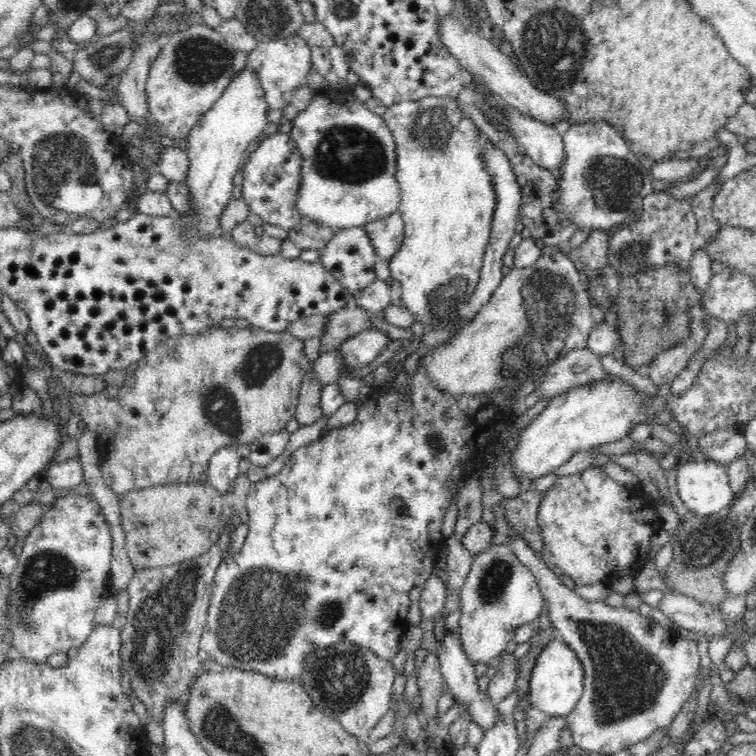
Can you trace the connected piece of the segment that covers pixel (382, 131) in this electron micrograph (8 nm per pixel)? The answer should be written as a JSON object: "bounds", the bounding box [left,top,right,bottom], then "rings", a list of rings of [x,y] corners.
{"bounds":[289,88,401,228],"rings":[[[330,88],[325,92],[316,93],[314,98],[310,100],[308,108],[303,112],[299,112],[296,118],[290,122],[292,125],[292,131],[289,136],[294,139],[296,145],[298,145],[298,150],[302,153],[302,186],[300,186],[300,192],[298,192],[298,200],[296,200],[296,209],[302,213],[302,216],[308,221],[312,220],[314,222],[325,224],[329,227],[335,228],[352,228],[352,227],[362,227],[364,224],[372,222],[378,218],[385,218],[394,214],[398,211],[401,202],[401,188],[398,184],[396,176],[396,141],[392,131],[387,128],[385,121],[381,116],[373,114],[368,108],[368,104],[360,102],[359,100],[354,100],[353,96],[344,96],[342,92],[337,92],[336,89]]]}

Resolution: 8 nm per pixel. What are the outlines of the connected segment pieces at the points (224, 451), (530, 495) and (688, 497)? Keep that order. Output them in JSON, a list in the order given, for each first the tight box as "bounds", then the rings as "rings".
[{"bounds":[208,446,240,494],"rings":[[[222,446],[209,461],[208,483],[222,494],[229,492],[238,479],[240,461],[236,447]]]},{"bounds":[501,488,544,553],"rings":[[[531,488],[522,491],[516,498],[504,499],[501,502],[506,509],[505,518],[509,527],[512,527],[516,535],[522,537],[530,548],[538,553],[544,547],[543,536],[537,524],[538,508],[542,497],[537,490]]]},{"bounds":[677,459,736,516],"rings":[[[708,459],[706,461],[688,461],[678,467],[677,471],[678,495],[686,504],[690,512],[700,516],[720,514],[722,509],[732,504],[736,495],[732,491],[727,466]]]}]

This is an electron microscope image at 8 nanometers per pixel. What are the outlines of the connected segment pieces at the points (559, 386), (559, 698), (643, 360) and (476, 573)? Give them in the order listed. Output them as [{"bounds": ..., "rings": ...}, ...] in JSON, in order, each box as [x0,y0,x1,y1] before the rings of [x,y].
[{"bounds":[536,347,608,397],"rings":[[[588,347],[574,349],[557,360],[538,381],[536,391],[541,397],[555,397],[574,387],[589,385],[608,376],[600,357]]]},{"bounds":[528,640,584,716],"rings":[[[551,640],[536,659],[529,680],[528,696],[530,704],[550,716],[568,716],[584,692],[584,670],[582,661],[564,640]]]},{"bounds":[616,264,703,371],"rings":[[[675,264],[646,272],[650,272],[655,279],[652,288],[640,287],[639,274],[627,275],[620,278],[616,299],[618,315],[616,329],[624,346],[624,364],[639,371],[646,365],[655,364],[659,354],[688,338],[691,323],[688,308],[692,304],[699,304],[703,297],[703,294],[698,293],[698,289],[694,287],[689,273],[678,271]]]},{"bounds":[459,544,545,665],"rings":[[[506,544],[492,546],[474,556],[474,562],[470,568],[466,582],[461,590],[460,609],[462,615],[459,619],[460,637],[463,649],[471,664],[489,665],[496,656],[511,649],[514,643],[514,632],[523,624],[538,621],[542,613],[542,605],[545,604],[542,592],[536,583],[536,577],[530,569],[522,564],[514,552],[508,550]]]}]

